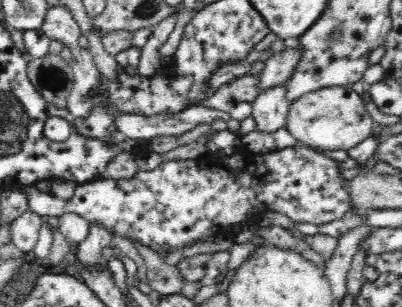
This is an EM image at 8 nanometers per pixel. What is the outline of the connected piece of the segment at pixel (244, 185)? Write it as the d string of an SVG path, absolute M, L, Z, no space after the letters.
M297 144L265 154L253 154L243 149L239 154L213 153L204 158L165 161L154 170L139 171L131 180L105 178L77 184L75 196L68 201L42 194L34 185L27 186L27 195L30 210L42 217L74 212L89 222L104 224L117 238L129 236L131 240L139 240L155 251L183 248L191 242L217 234L225 234L233 239L233 233L229 229L231 226L247 226L259 220L266 210L277 210L294 222L310 222L314 225L341 220L353 205L347 193L348 187L348 180L339 178L337 161L324 156L316 149Z

